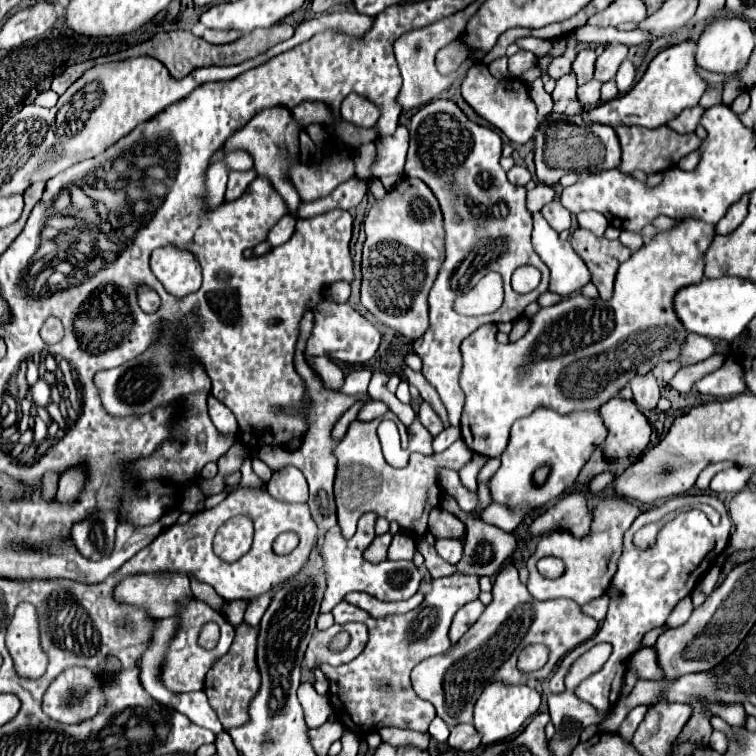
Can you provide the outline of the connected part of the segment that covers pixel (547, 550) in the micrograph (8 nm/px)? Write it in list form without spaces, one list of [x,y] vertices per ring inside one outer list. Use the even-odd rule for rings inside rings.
[[[612,497],[612,499],[600,501],[594,513],[596,513],[596,523],[592,523],[592,535],[588,539],[576,539],[568,531],[552,531],[552,533],[540,537],[536,551],[526,561],[526,567],[530,571],[526,587],[534,599],[550,601],[550,599],[564,597],[564,599],[576,601],[578,605],[584,605],[584,603],[600,597],[602,593],[606,593],[606,589],[610,587],[610,581],[616,573],[616,563],[618,563],[620,551],[622,551],[622,535],[632,525],[632,521],[640,515],[640,509],[636,505],[630,505],[628,501],[620,501],[620,499]],[[547,555],[558,555],[564,561],[566,573],[560,579],[548,581],[538,572],[537,562]]]

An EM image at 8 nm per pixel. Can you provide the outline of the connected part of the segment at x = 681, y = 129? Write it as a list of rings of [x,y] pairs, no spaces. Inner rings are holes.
[[[692,107],[692,109],[688,109],[688,111],[682,111],[672,123],[668,123],[674,131],[678,131],[678,133],[692,133],[696,127],[698,127],[698,123],[700,123],[700,119],[702,119],[702,115],[704,115],[704,107]]]

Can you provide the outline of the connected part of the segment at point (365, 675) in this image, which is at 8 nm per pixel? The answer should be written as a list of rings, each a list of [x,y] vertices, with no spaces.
[[[450,575],[434,579],[432,591],[424,597],[420,607],[402,615],[386,615],[382,619],[374,619],[366,611],[360,611],[346,601],[338,603],[332,609],[334,621],[340,625],[348,621],[362,621],[368,627],[370,639],[366,649],[350,663],[340,667],[332,667],[326,663],[320,665],[326,679],[330,679],[330,703],[334,707],[336,721],[340,721],[344,729],[358,735],[368,735],[382,727],[414,729],[420,733],[428,733],[428,725],[436,717],[436,711],[432,703],[422,701],[410,687],[410,671],[420,661],[450,649],[448,629],[452,617],[462,605],[474,601],[478,593],[478,577]]]

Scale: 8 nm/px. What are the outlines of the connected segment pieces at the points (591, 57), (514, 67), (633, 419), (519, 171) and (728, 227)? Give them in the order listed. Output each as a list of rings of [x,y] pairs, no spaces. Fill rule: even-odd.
[[[582,49],[572,65],[572,71],[578,77],[578,85],[584,85],[594,77],[594,63],[596,63],[596,53],[594,49]]]
[[[518,51],[516,55],[508,57],[508,69],[510,69],[510,73],[512,73],[514,77],[520,77],[520,75],[522,75],[524,71],[528,71],[530,67],[536,67],[536,63],[538,63],[538,59],[536,59],[536,55],[530,53],[530,51]]]
[[[610,399],[610,403],[606,403],[600,409],[600,417],[604,421],[604,425],[608,425],[608,437],[606,441],[594,451],[592,461],[586,463],[584,471],[580,473],[580,479],[584,479],[584,475],[588,475],[588,471],[592,471],[592,477],[598,475],[600,471],[616,471],[616,475],[620,475],[628,465],[632,465],[648,447],[650,443],[650,435],[652,435],[652,427],[648,423],[648,419],[640,413],[640,409],[636,407],[634,401],[624,401],[624,399]]]
[[[514,165],[514,167],[508,171],[508,181],[514,183],[514,185],[526,185],[530,179],[532,179],[532,175],[530,175],[530,171],[528,171],[526,167]]]
[[[742,195],[740,201],[736,201],[734,205],[730,205],[730,209],[726,211],[726,215],[718,221],[716,225],[716,233],[720,235],[726,235],[730,231],[734,231],[742,221],[744,221],[744,215],[748,211],[748,203],[750,203],[750,195]]]

